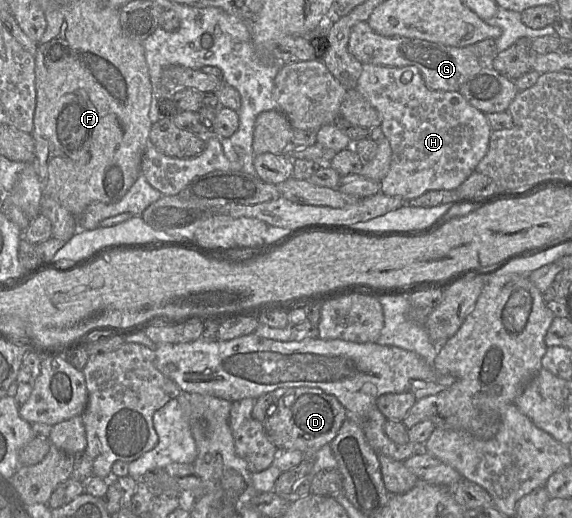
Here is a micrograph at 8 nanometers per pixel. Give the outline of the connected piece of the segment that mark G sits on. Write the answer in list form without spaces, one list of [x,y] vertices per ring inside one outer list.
[[[367,21],[358,22],[352,27],[348,50],[362,64],[415,66],[427,88],[441,91],[459,91],[461,86],[481,69],[484,62],[488,62],[481,58],[475,44],[452,47],[417,38],[386,37],[373,31]]]

